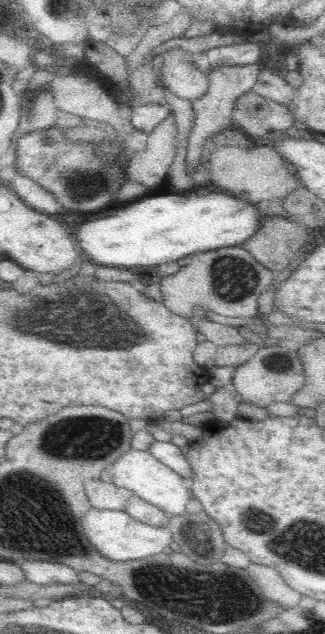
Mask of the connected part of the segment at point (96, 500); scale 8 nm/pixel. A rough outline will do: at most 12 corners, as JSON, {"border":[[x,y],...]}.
{"border":[[86,481],[92,507],[122,511],[133,493],[104,481]]}

